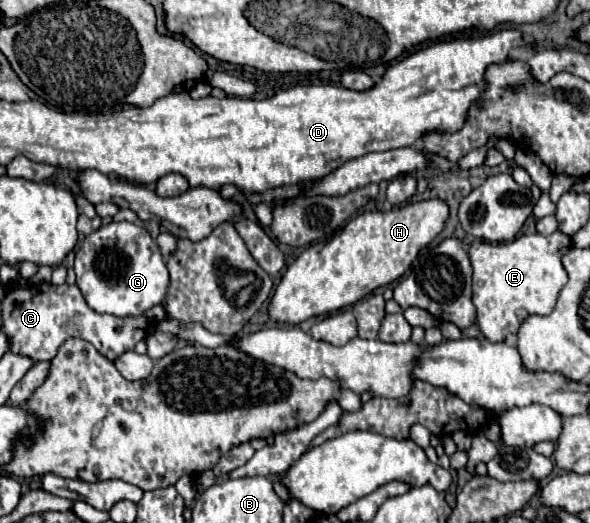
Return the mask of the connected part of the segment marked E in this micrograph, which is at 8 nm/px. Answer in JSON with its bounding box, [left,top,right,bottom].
[468,231,572,343]

